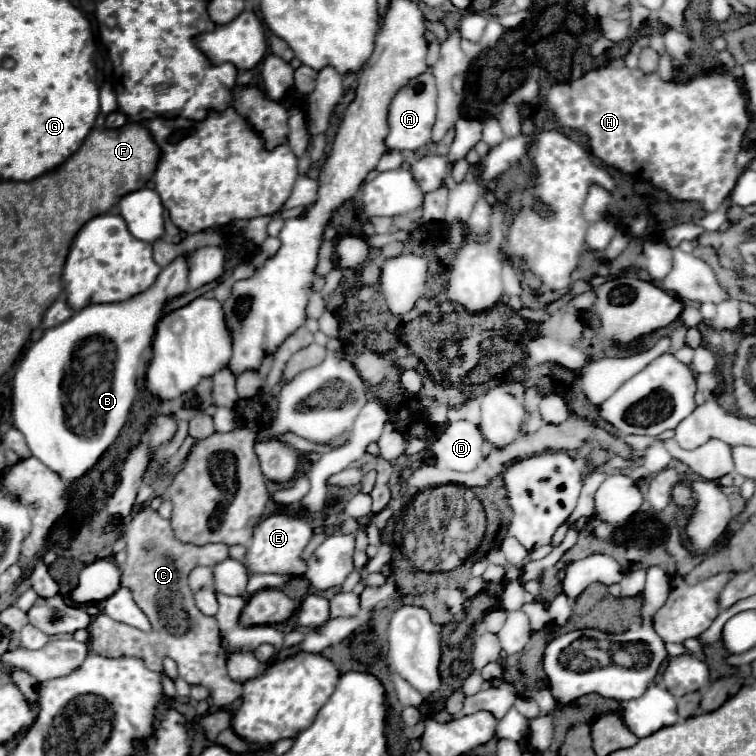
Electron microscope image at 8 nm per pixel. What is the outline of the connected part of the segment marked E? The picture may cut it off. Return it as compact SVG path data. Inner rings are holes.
M273 513L271 517L263 519L255 531L251 545L247 547L245 565L251 573L297 573L301 575L307 569L307 563L301 561L301 551L311 541L313 529L309 527L309 519L303 515L289 515L287 513Z

